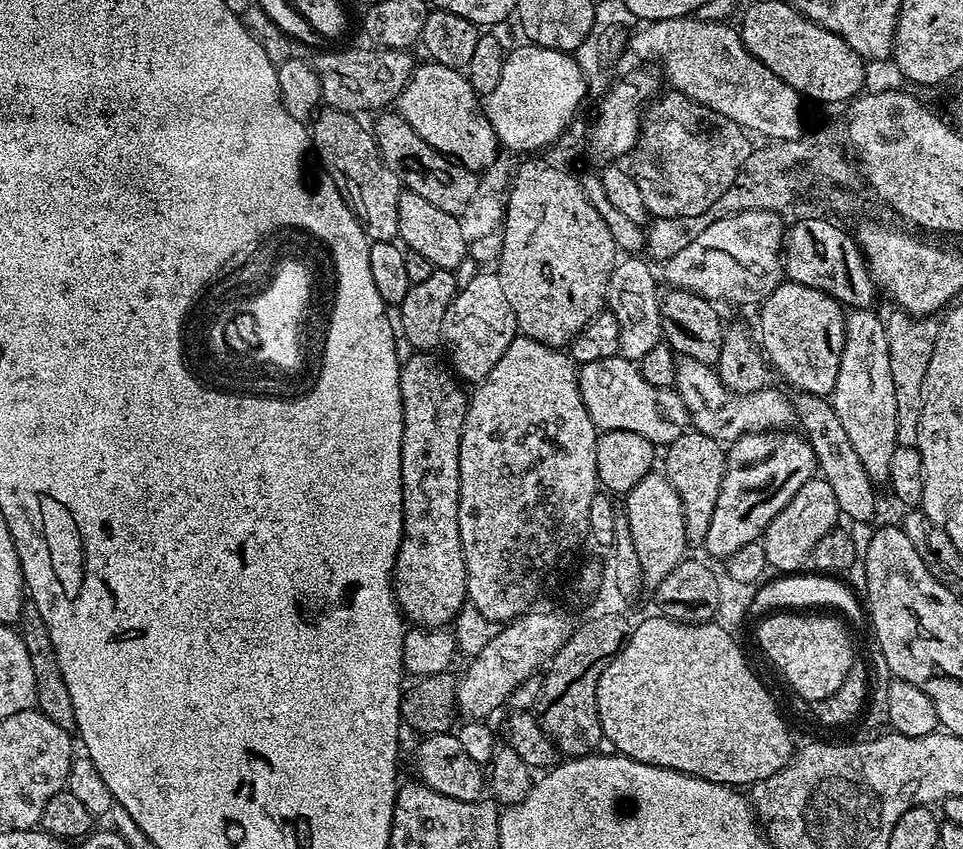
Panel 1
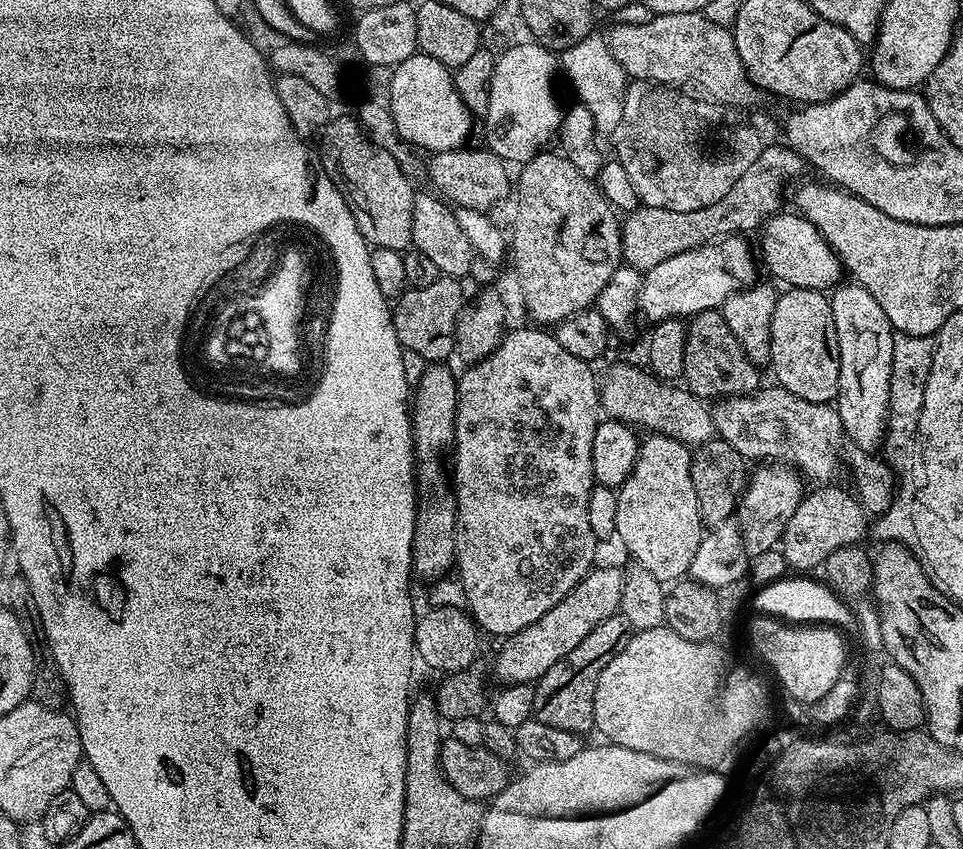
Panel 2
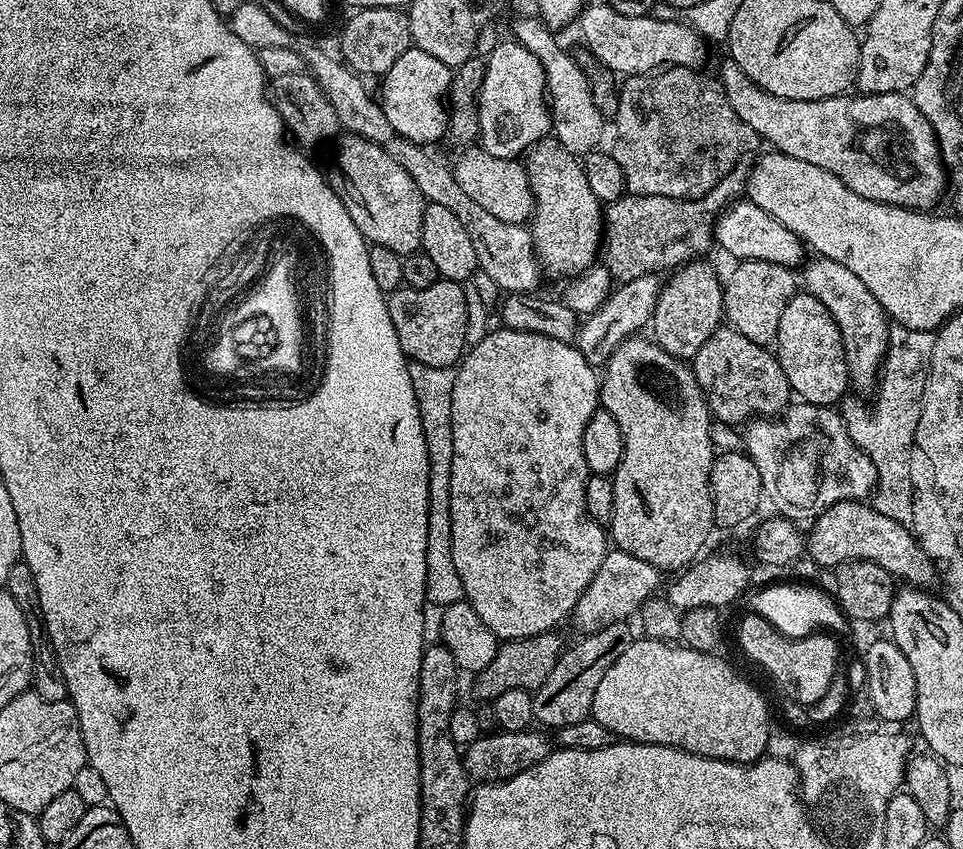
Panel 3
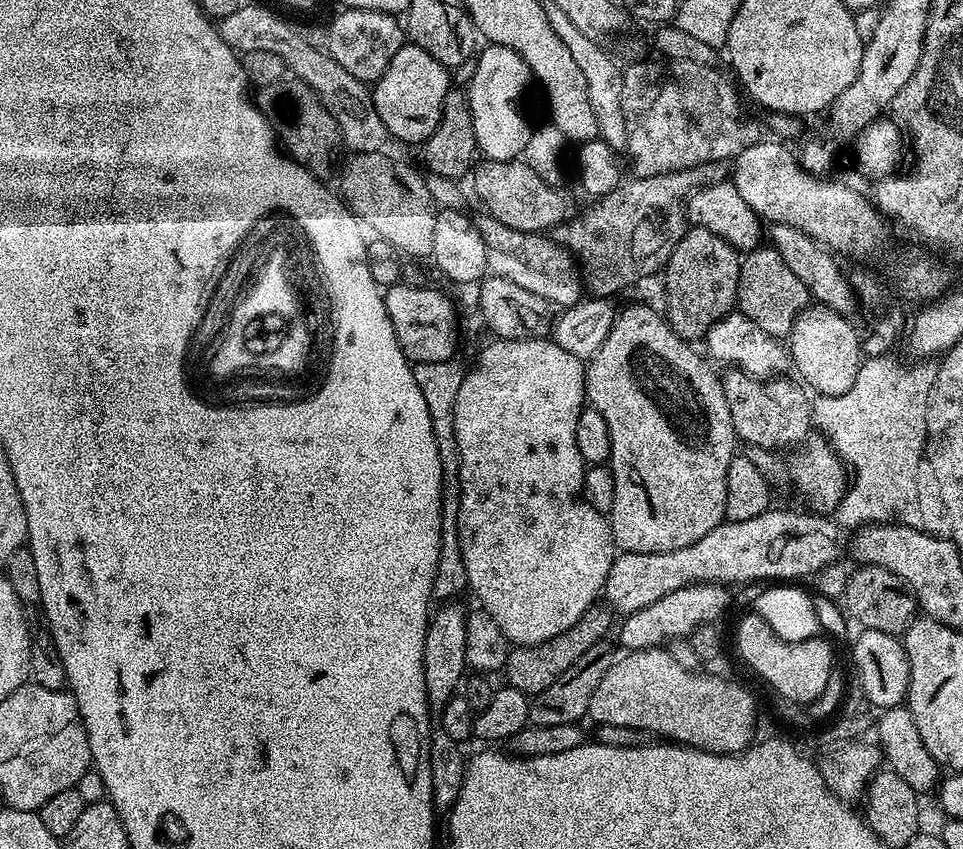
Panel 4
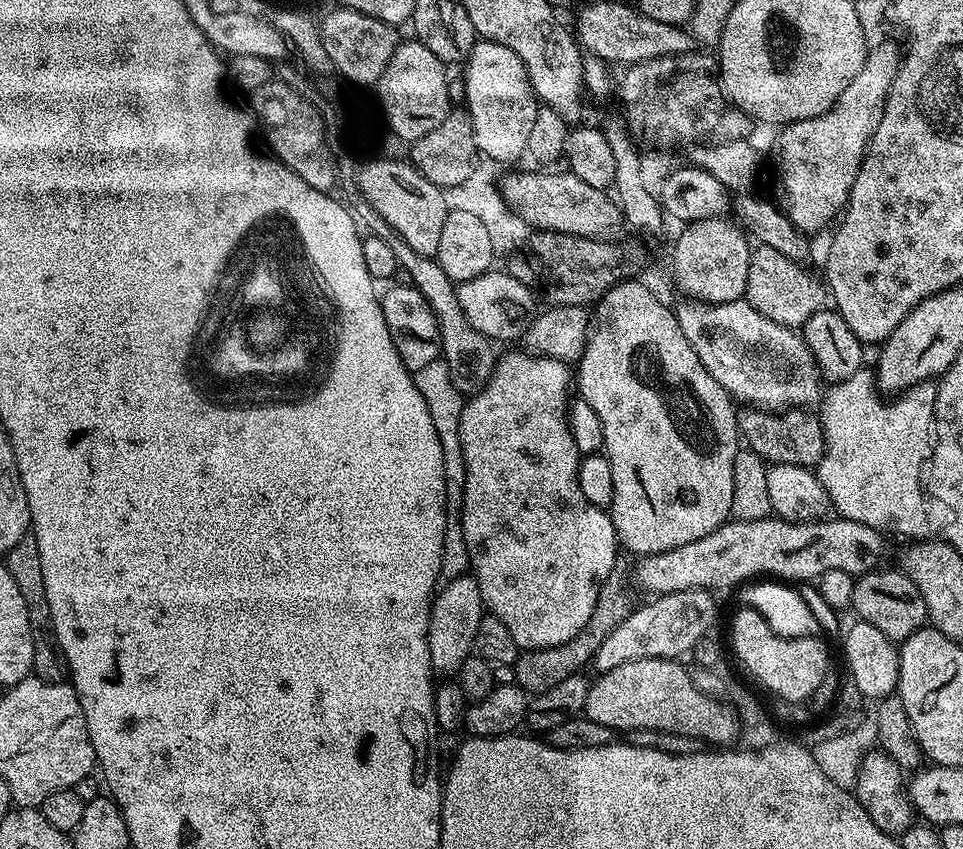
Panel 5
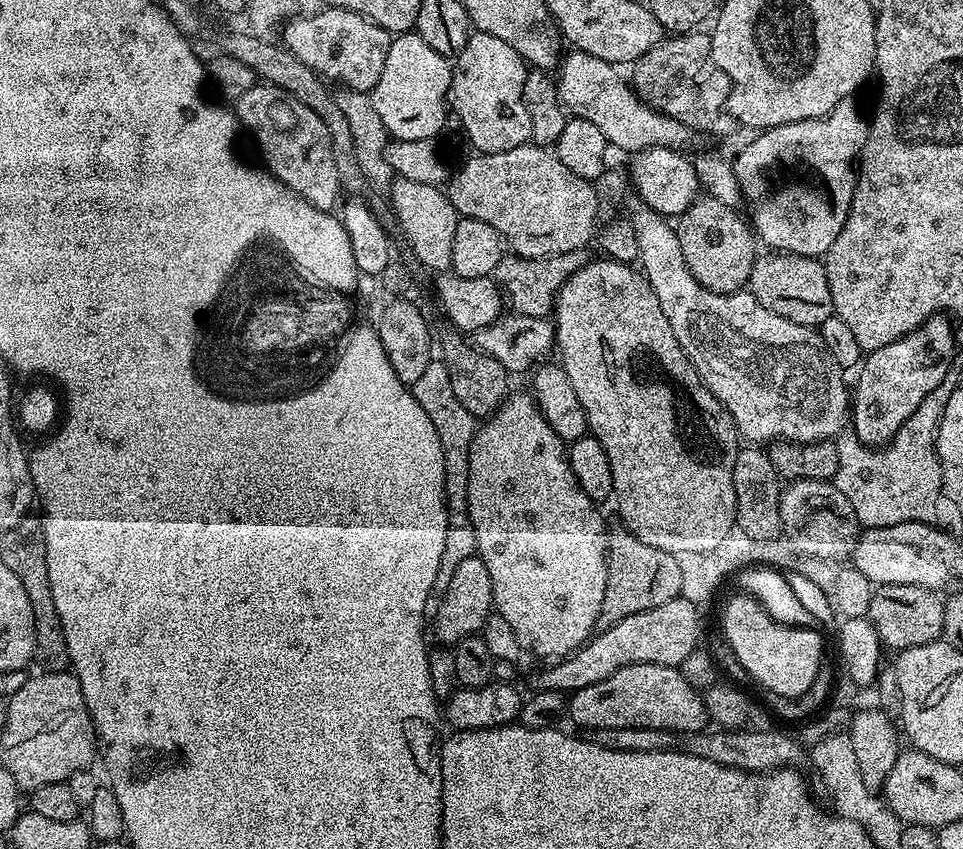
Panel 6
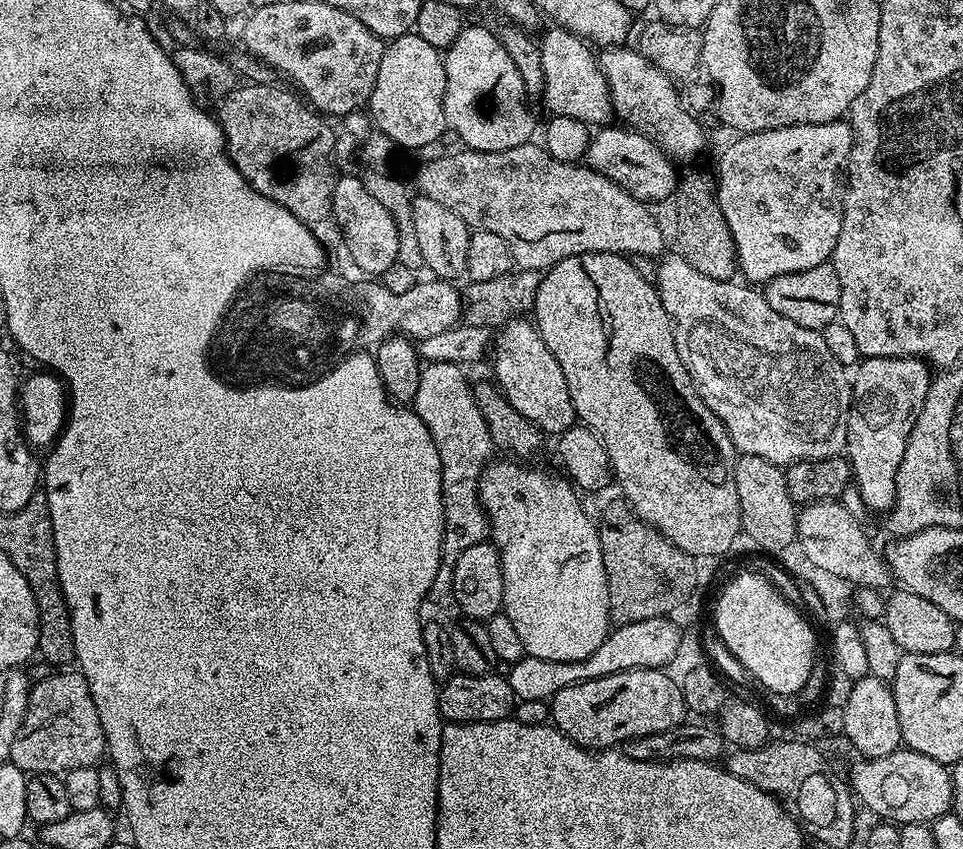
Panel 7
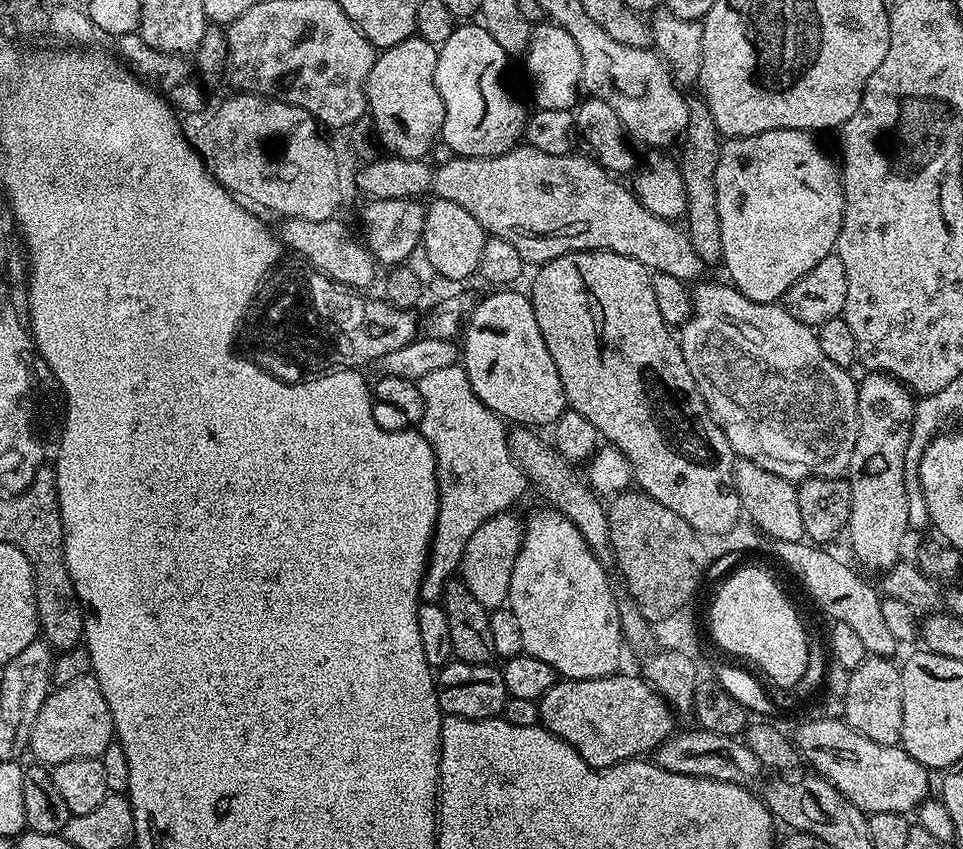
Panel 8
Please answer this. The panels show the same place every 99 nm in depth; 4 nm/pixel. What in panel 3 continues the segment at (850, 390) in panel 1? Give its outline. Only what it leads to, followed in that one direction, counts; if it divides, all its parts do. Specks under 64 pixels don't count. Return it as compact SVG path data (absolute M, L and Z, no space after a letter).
M812 258L803 265L803 291L810 293L834 318L842 334L842 346L848 363L848 378L853 389L871 393L878 383L884 356L888 352L888 329L890 317L885 314L883 306L866 290L866 286L852 271L846 270L839 262L823 258Z

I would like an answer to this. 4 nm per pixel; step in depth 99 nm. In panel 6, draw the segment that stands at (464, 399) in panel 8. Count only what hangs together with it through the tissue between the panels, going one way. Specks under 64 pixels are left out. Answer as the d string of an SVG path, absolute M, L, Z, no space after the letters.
M433 359L418 378L418 382L414 382L410 387L418 406L426 410L426 418L434 422L434 430L438 430L438 442L442 442L444 451L444 497L448 503L448 525L446 546L442 550L442 566L438 566L438 574L434 577L432 587L432 596L439 598L446 594L446 590L450 590L450 581L454 578L454 570L458 570L458 565L466 562L466 558L476 555L476 535L468 513L468 483L470 482L470 446L473 438L476 437L478 420L470 414L470 410L466 410L466 406L462 406L462 402L458 402L458 398L454 395L454 386L450 386L450 370L444 365L443 359Z

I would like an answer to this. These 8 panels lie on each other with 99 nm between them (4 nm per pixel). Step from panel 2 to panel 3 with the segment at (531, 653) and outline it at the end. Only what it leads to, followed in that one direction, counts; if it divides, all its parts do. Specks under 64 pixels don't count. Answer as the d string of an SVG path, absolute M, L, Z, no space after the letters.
M609 550L604 556L602 566L598 566L598 574L594 574L582 598L578 598L570 617L571 623L576 623L580 634L625 623L639 613L648 599L657 595L656 587L660 584L660 576L662 577L661 569L650 566L650 562L642 562L642 558L634 558L634 554Z

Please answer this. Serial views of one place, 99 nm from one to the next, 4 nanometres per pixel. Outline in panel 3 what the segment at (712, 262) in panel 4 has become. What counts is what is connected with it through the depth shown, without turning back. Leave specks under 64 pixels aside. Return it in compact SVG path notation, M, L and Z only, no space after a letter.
M697 258L675 269L667 277L669 280L663 281L650 321L651 339L655 340L658 346L662 346L666 354L685 362L691 361L692 357L698 354L698 350L702 350L706 338L710 338L710 334L714 334L714 330L721 327L724 320L724 286L721 277L716 277L715 270L710 265L703 264L704 262L703 259Z

